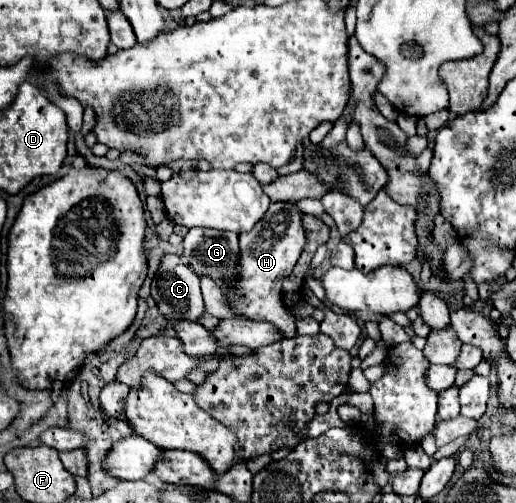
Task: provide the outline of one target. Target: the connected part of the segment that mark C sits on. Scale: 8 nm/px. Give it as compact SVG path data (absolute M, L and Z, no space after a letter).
M166 255L152 281L152 297L164 317L198 321L204 313L200 277L180 261L178 255Z

